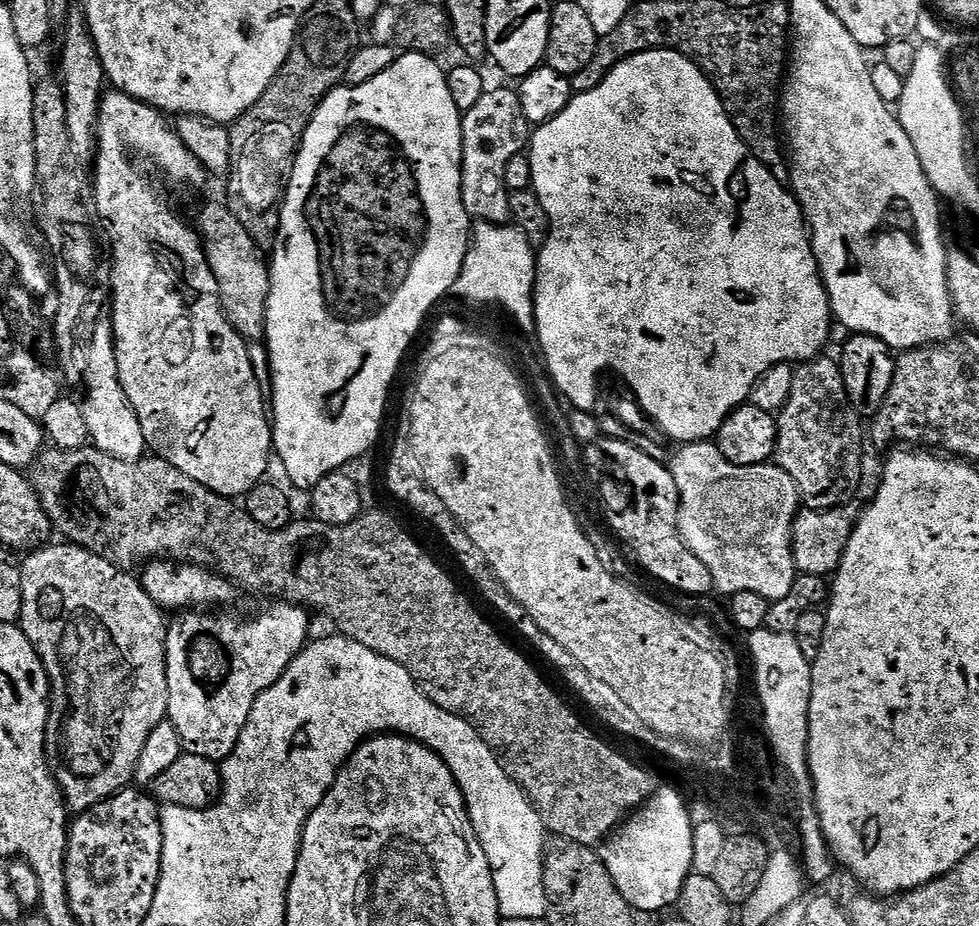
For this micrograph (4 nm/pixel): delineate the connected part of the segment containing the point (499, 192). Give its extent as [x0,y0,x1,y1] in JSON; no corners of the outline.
[462,87,530,224]

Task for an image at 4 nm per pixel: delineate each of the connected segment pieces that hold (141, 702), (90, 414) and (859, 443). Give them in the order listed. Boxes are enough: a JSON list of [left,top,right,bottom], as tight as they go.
[[18,542,168,814],[84,319,146,462],[774,358,866,512]]

